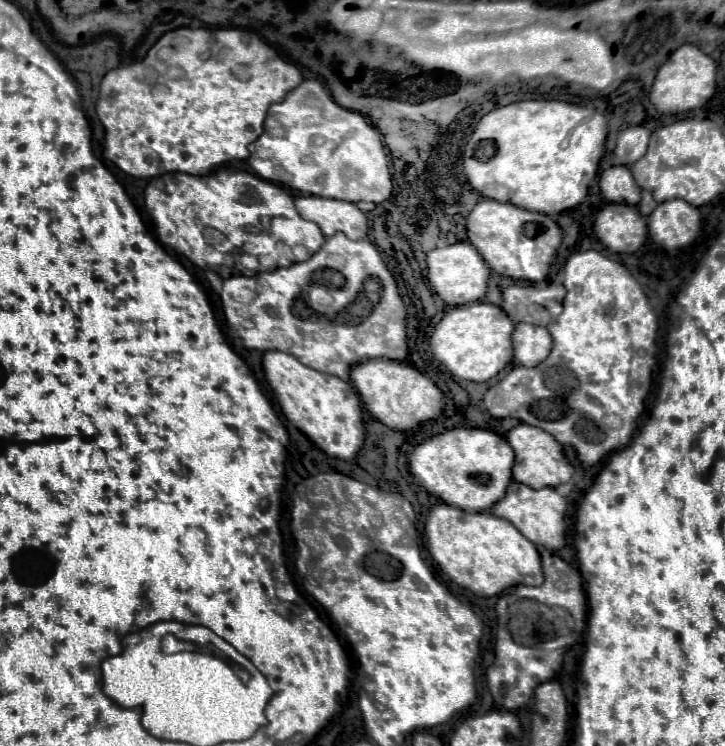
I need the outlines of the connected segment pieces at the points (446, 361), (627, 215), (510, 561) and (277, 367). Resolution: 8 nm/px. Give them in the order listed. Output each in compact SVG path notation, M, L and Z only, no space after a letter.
M473 302L469 306L453 306L435 326L435 332L431 336L431 352L453 376L471 382L487 382L511 362L513 328L515 324L499 306L485 302Z
M607 204L595 218L595 234L609 250L631 254L647 240L647 220L633 206Z
M435 504L425 522L425 538L439 570L477 596L497 596L517 584L543 584L541 558L535 544L519 534L511 522L491 512L465 512L449 504Z
M277 350L265 352L263 368L285 418L293 426L305 432L325 454L343 460L355 458L365 438L365 426L361 416L361 400L351 384L337 376L317 372L301 364L295 356Z

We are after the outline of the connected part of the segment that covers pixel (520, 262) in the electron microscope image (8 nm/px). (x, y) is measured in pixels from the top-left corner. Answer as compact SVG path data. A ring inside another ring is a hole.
M481 200L471 210L471 214L467 216L467 236L491 270L515 280L529 282L545 280L549 266L555 258L555 252L561 244L561 228L547 214L529 212L513 204L501 204L495 200ZM527 224L537 224L535 234L531 234L533 238L525 236Z

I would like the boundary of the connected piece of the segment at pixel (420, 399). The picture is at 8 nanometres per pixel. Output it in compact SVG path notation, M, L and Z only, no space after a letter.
M373 358L351 368L351 382L359 392L365 408L393 430L411 430L425 420L433 420L443 410L443 392L409 362Z

